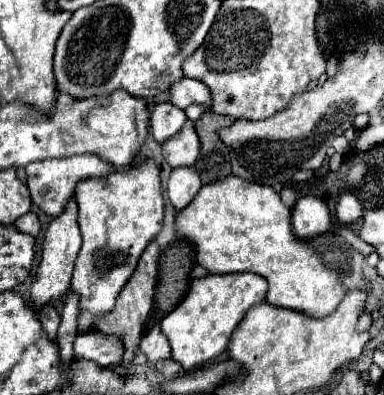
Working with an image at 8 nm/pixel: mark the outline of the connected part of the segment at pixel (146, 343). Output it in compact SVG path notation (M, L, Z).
M155 325L155 327L141 339L139 349L141 349L141 353L145 353L145 357L147 357L149 361L153 361L153 363L171 357L169 341L167 341L167 337L161 333L159 325Z

